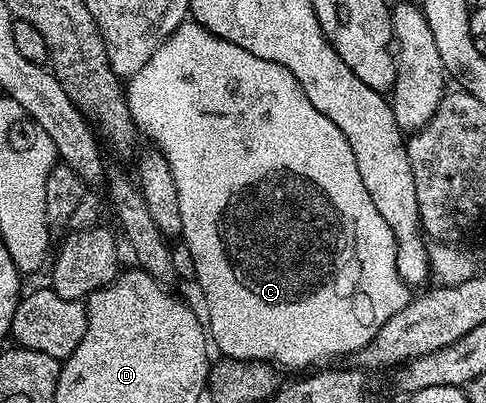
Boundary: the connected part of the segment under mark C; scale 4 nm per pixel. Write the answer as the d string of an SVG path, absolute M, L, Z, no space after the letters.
M186 22L157 47L141 70L128 77L124 94L138 133L144 139L146 136L154 140L156 151L161 152L169 163L175 190L179 192L179 214L183 218L181 236L195 258L195 284L201 287L205 308L209 311L207 332L222 357L263 360L281 369L305 368L332 356L345 356L348 352L349 355L355 354L377 337L387 318L399 314L399 310L409 304L410 285L399 278L397 269L397 239L395 234L391 234L391 226L383 222L383 214L375 210L375 202L371 202L371 194L367 194L363 178L359 178L359 166L355 166L355 154L351 154L347 138L343 138L339 126L335 126L327 114L319 114L319 110L311 106L311 98L303 94L291 70L275 62L267 62L267 58L259 58L259 54L251 54L251 50L235 46L235 42L211 35L202 24Z

